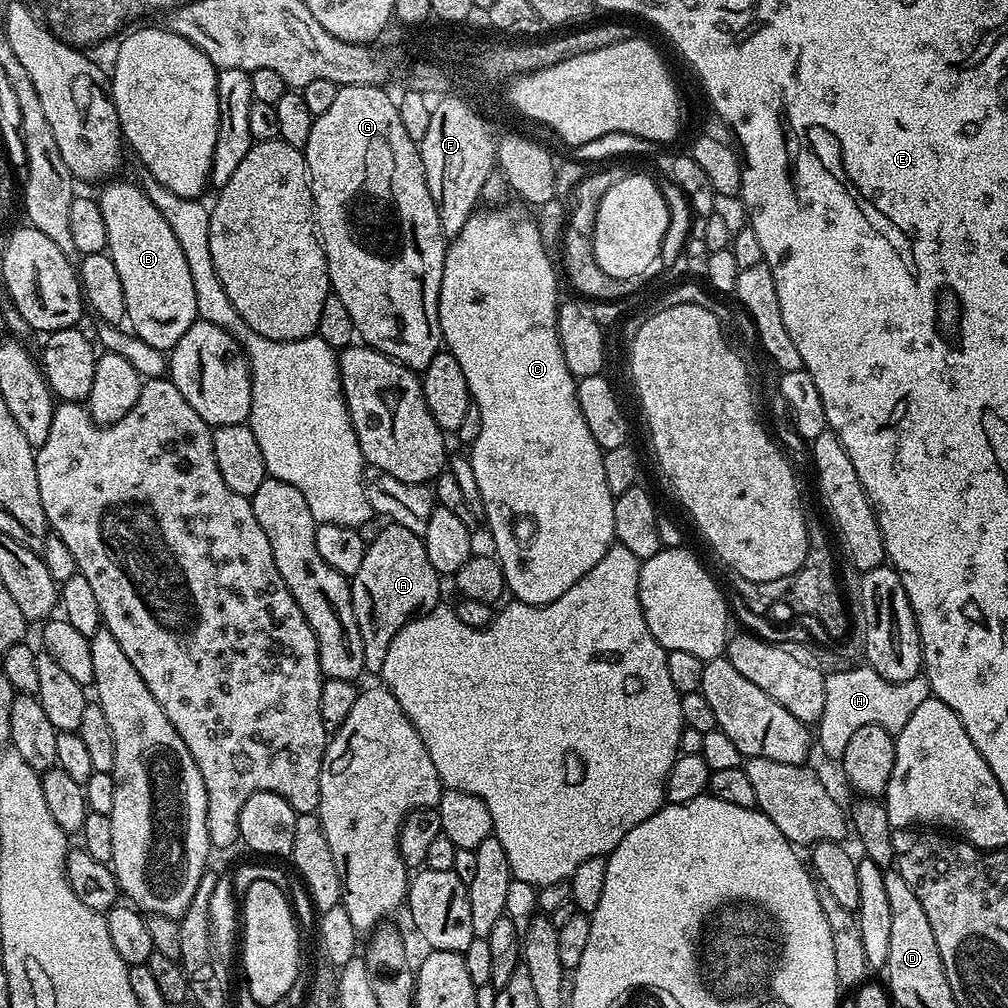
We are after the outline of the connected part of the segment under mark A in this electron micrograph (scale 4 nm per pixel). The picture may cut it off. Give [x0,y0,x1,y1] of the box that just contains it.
[350,523,441,674]

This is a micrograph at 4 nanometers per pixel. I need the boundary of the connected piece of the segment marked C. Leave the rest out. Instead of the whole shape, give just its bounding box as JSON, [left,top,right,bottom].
[440,206,616,604]

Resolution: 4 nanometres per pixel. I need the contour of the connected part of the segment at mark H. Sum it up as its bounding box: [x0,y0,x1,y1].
[814,666,930,761]

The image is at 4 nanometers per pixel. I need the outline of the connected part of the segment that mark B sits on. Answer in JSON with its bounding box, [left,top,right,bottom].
[98,179,198,350]

